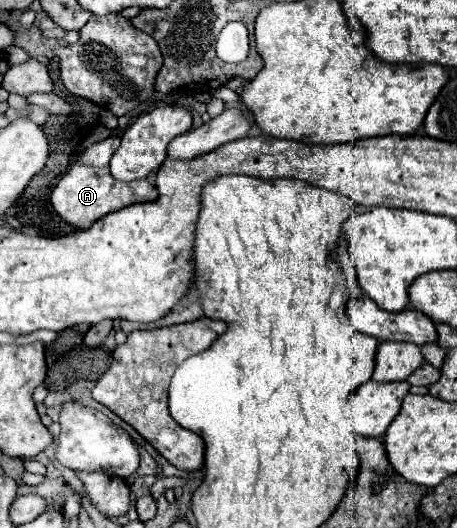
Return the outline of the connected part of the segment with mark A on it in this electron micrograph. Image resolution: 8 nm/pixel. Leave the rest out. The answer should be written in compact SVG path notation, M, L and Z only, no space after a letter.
M109 136L109 138L89 146L81 154L81 158L77 162L73 162L73 166L67 170L67 174L53 188L51 204L53 204L55 212L71 226L85 230L91 224L95 224L99 218L103 218L111 212L117 212L117 210L137 204L137 202L153 202L157 198L155 186L151 186L147 180L127 184L127 182L117 182L111 178L109 160L111 160L113 150L117 150L117 148L119 148L117 136Z

